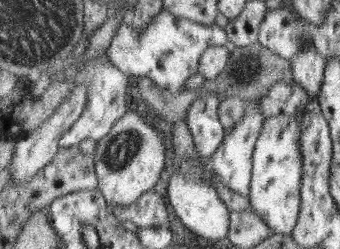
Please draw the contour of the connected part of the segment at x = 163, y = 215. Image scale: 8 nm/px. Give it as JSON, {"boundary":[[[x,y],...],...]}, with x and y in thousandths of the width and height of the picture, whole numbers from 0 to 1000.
{"boundary":[[[435,767],[397,815],[356,831],[368,884],[382,884],[409,920],[494,904],[485,803],[462,771]]]}

